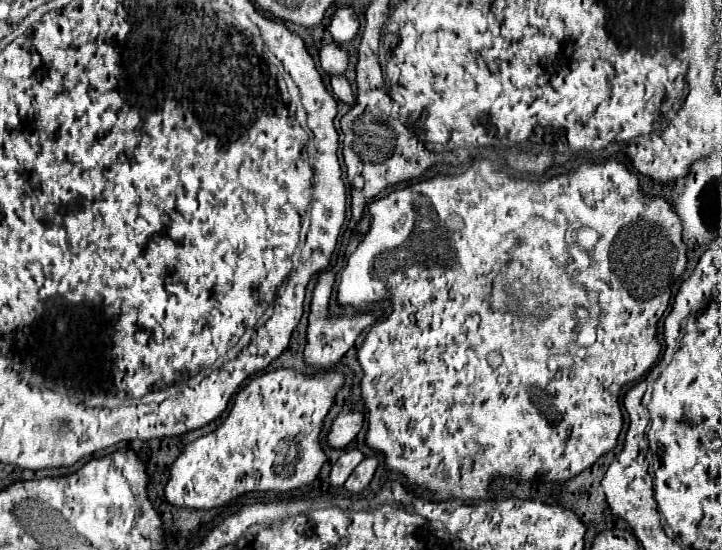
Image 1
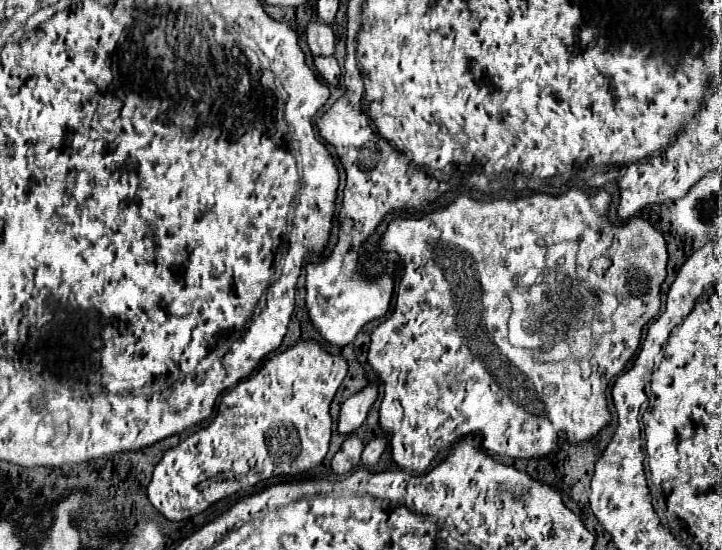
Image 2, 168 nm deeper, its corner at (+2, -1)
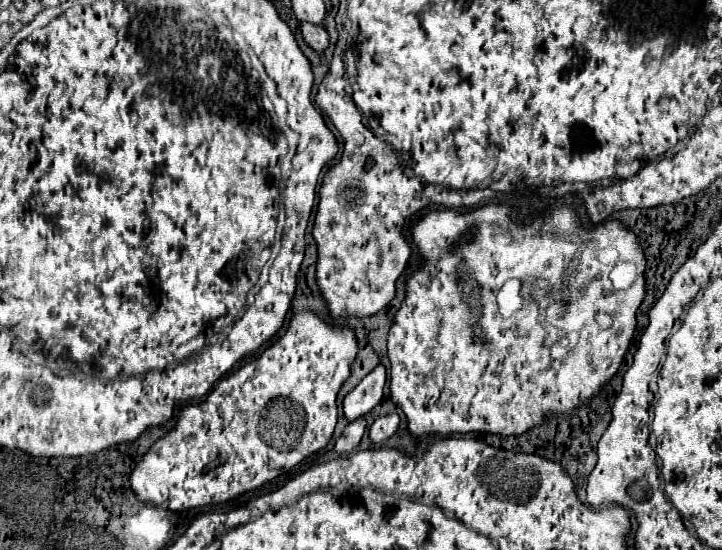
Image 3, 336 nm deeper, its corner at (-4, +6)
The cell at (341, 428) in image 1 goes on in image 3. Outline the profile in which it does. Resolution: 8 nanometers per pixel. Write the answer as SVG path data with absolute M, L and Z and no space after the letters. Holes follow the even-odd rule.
M375 367L351 393L343 399L343 411L349 421L355 421L363 415L367 415L381 399L383 399L383 387L385 387L385 367Z

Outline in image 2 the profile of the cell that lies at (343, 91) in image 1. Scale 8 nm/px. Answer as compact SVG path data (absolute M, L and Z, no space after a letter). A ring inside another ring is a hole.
M313 56L313 64L319 70L319 74L329 82L329 84L337 84L339 76L341 76L341 68L337 64L337 60L333 56Z

